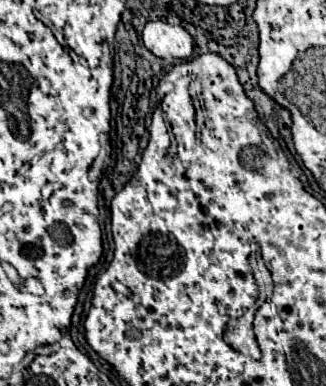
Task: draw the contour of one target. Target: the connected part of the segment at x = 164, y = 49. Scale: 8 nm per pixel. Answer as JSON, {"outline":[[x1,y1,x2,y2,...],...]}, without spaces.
{"outline":[[147,22,143,28,143,44,157,58,163,60,189,60,193,54,193,38,181,26,167,22]]}

